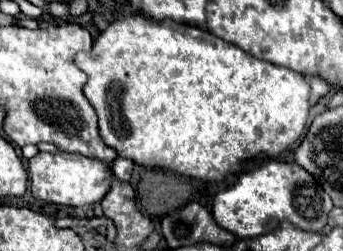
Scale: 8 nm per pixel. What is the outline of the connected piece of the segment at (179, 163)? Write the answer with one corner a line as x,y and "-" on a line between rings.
125,16
109,24
95,40
91,56
79,52
75,62
89,76
85,98
99,116
99,134
107,146
141,166
165,168
199,180
221,182
227,174
241,172
245,160
259,154
277,156
303,134
309,118
311,84
307,74
259,60
207,30
175,20

